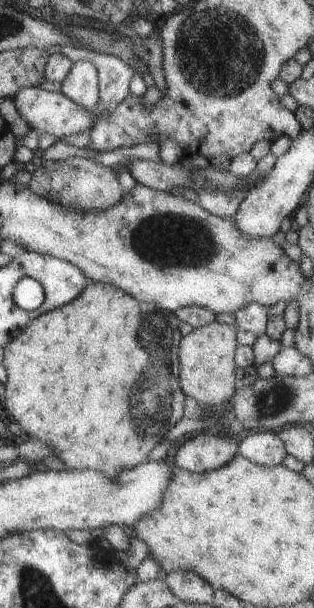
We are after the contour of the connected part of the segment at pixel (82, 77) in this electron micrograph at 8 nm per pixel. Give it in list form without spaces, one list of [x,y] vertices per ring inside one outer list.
[[[87,60],[72,62],[58,92],[85,109],[93,109],[98,102],[98,75],[95,66]]]

